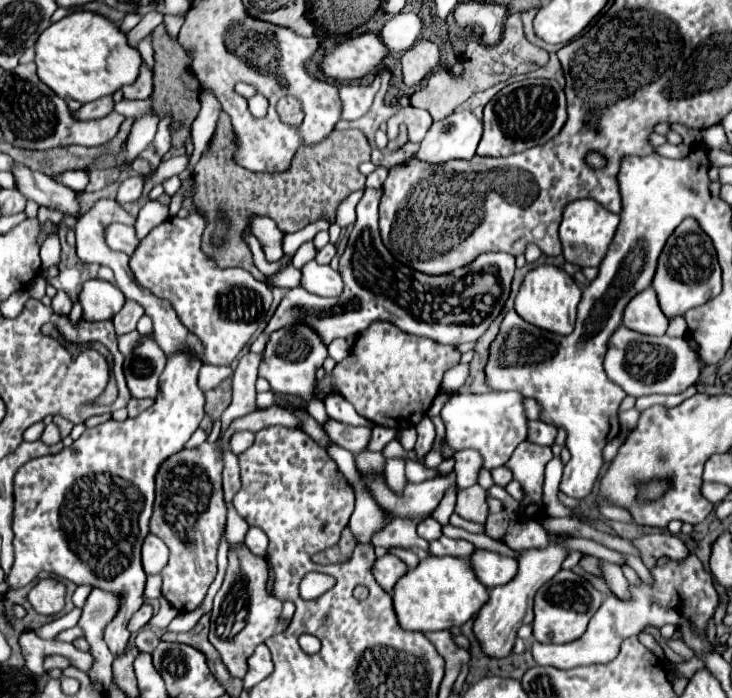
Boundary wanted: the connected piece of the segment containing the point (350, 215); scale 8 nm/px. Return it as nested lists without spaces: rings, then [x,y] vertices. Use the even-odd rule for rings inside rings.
[[[354,192],[354,194],[350,194],[350,196],[338,206],[338,210],[336,210],[336,224],[338,224],[340,228],[348,228],[348,226],[354,224],[354,220],[356,220],[354,208],[356,208],[356,204],[358,204],[360,198],[362,198],[362,192]]]

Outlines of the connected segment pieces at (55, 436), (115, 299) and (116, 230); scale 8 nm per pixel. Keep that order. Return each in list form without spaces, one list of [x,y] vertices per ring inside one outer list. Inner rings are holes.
[[[52,422],[52,424],[48,424],[46,428],[44,428],[44,432],[42,432],[42,438],[40,438],[44,444],[56,444],[56,442],[60,442],[62,438],[60,438],[60,432],[58,432],[58,426]]]
[[[88,280],[84,282],[84,288],[80,292],[80,304],[82,304],[82,316],[86,320],[112,320],[122,308],[126,298],[118,290],[116,284],[106,280]]]
[[[110,224],[106,228],[106,242],[112,250],[124,252],[128,256],[134,254],[134,248],[138,248],[140,238],[134,232],[134,226],[126,226],[126,224]]]

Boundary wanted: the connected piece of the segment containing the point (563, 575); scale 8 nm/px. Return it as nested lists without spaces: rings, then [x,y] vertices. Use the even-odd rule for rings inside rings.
[[[560,570],[550,582],[546,582],[534,598],[534,638],[542,644],[566,644],[580,638],[594,612],[600,608],[604,596],[582,576],[572,570]]]

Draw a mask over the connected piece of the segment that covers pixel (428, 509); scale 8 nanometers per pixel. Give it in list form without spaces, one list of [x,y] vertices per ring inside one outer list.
[[[358,472],[358,474],[362,476],[362,482],[366,484],[366,488],[370,488],[370,494],[374,496],[374,500],[378,500],[378,504],[382,504],[382,508],[386,508],[386,512],[390,512],[390,516],[394,516],[394,520],[390,520],[390,524],[386,524],[386,528],[382,528],[382,532],[376,532],[372,536],[370,544],[374,544],[374,548],[376,546],[384,546],[384,548],[392,548],[392,546],[412,548],[412,546],[418,546],[429,554],[429,542],[418,536],[416,528],[424,518],[430,518],[430,514],[436,510],[436,506],[440,504],[446,488],[454,484],[456,474],[452,472],[450,476],[438,476],[434,480],[426,480],[426,482],[418,482],[418,484],[406,482],[406,486],[400,494],[390,490],[390,486],[386,484],[386,478],[378,472],[374,472],[372,476],[366,476],[364,472]]]

